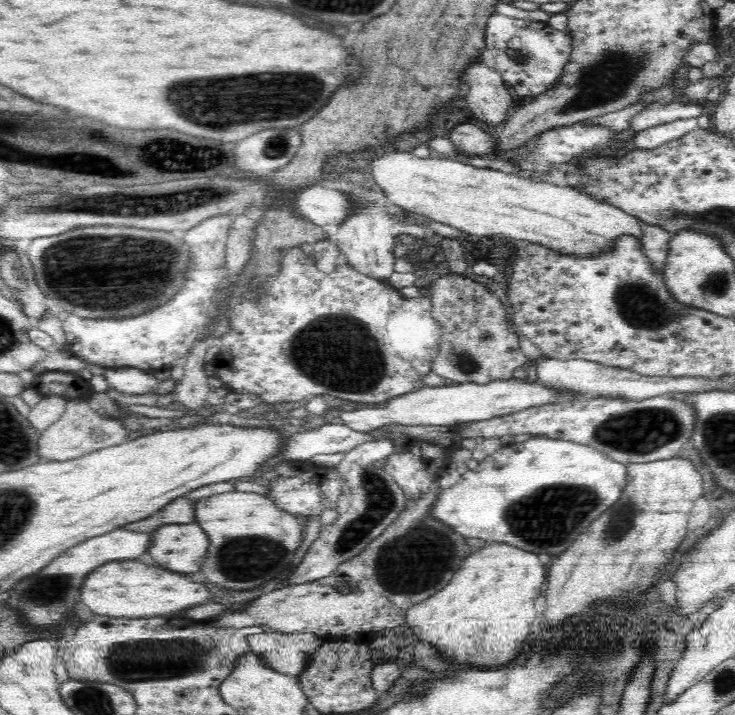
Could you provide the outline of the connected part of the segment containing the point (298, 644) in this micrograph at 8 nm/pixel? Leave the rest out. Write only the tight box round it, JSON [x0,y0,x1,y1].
[248,630,324,677]

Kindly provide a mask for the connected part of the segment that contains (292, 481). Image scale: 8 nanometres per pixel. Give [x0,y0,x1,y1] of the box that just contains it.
[266,462,347,524]

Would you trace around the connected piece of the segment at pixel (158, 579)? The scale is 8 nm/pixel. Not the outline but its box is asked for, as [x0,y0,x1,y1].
[80,560,212,618]

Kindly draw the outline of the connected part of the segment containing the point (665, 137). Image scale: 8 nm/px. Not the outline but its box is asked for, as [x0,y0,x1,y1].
[634,115,712,149]

